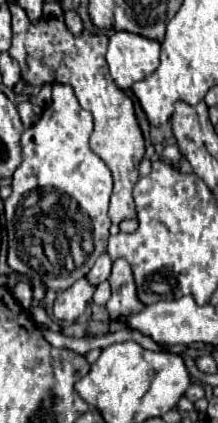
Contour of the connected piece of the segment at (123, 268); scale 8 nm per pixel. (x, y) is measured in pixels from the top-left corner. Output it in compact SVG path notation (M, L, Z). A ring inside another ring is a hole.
M116 259L112 265L112 275L110 275L110 287L112 287L112 297L106 303L106 309L110 313L112 325L110 331L118 331L124 325L116 323L118 315L128 315L128 313L138 313L144 309L144 305L136 299L136 285L132 277L132 269L126 259Z

